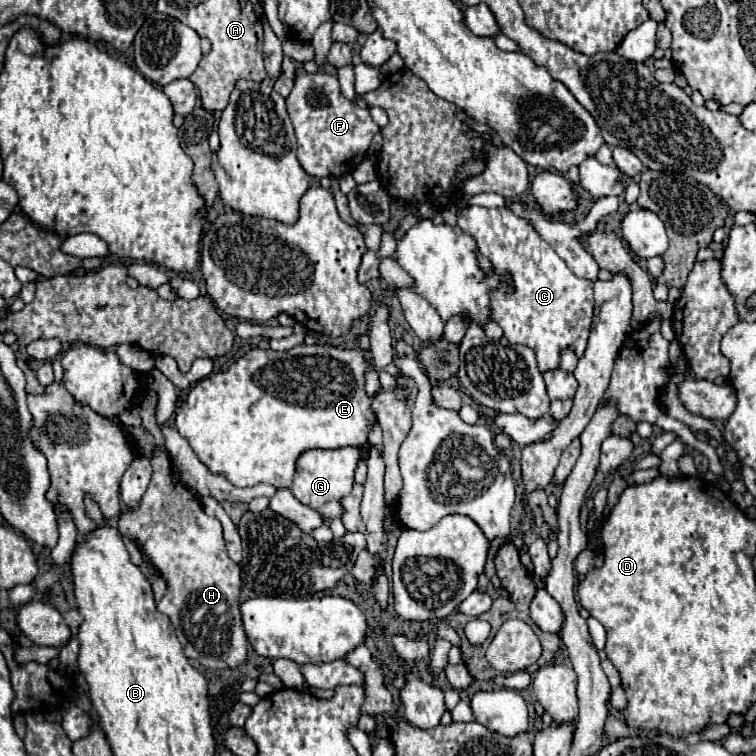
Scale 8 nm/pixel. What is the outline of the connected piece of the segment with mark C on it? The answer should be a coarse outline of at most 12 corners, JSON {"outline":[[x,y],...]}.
{"outline":[[509,207],[459,227],[513,291],[489,295],[505,339],[541,373],[581,357],[593,281]]}

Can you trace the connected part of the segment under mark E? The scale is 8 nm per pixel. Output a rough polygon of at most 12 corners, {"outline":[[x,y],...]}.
{"outline":[[253,349],[177,409],[235,487],[363,447],[359,349]]}

